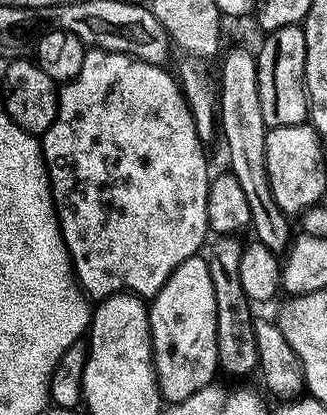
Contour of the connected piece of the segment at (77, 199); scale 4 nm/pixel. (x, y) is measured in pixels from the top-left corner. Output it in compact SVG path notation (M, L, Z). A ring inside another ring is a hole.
M87 48L84 67L80 75L65 82L57 90L58 114L55 121L40 137L42 158L46 161L46 173L50 177L50 189L54 192L54 210L58 212L58 225L62 228L62 238L70 252L70 264L74 270L77 284L90 299L110 297L114 293L132 293L136 297L152 299L164 287L168 275L176 271L184 259L195 256L208 234L208 191L212 173L206 170L204 143L198 138L192 111L186 102L179 82L170 73L162 70L161 64L152 61L139 61L129 53L113 53L108 49Z

